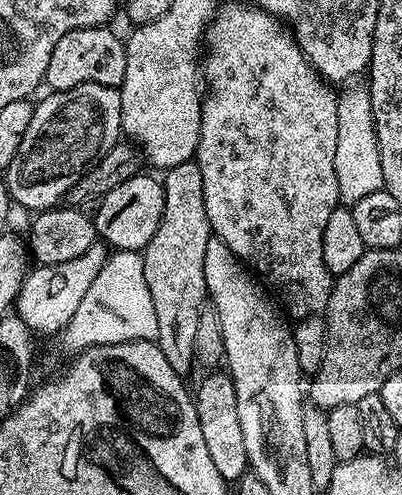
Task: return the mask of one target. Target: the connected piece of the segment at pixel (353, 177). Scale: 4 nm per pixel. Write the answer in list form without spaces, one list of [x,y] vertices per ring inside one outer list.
[[[363,83],[352,84],[342,90],[344,93],[338,94],[335,166],[337,167],[339,195],[347,203],[365,199],[365,195],[373,195],[373,191],[383,188],[381,159],[377,151],[377,135],[371,110],[371,90],[366,84],[359,84]]]

